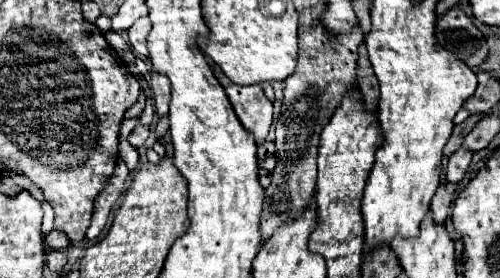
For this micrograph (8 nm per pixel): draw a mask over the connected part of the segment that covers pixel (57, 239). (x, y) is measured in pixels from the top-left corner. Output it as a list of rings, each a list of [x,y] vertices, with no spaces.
[[[52,230],[52,232],[44,234],[44,244],[54,248],[54,250],[62,250],[62,248],[66,248],[70,244],[70,240],[66,238],[66,234],[62,234],[62,232],[58,234],[56,230]]]

